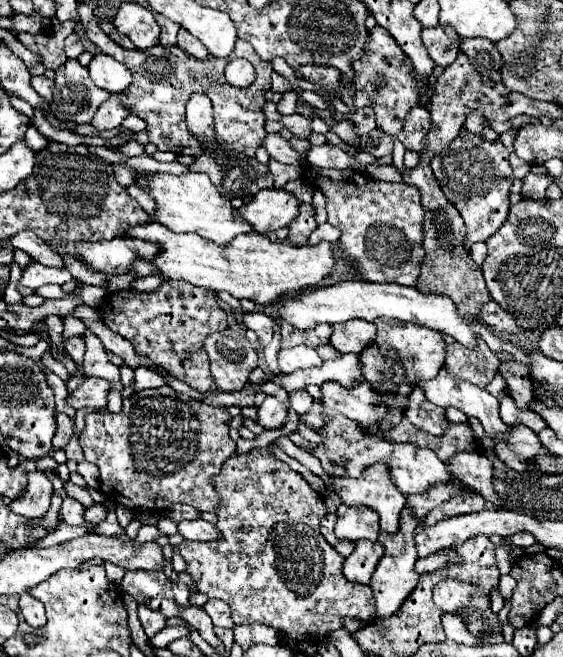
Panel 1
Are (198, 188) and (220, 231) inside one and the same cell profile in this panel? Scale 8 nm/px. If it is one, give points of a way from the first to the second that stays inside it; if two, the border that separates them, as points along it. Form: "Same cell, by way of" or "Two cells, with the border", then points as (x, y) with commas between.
Same cell, by way of (210, 211)

